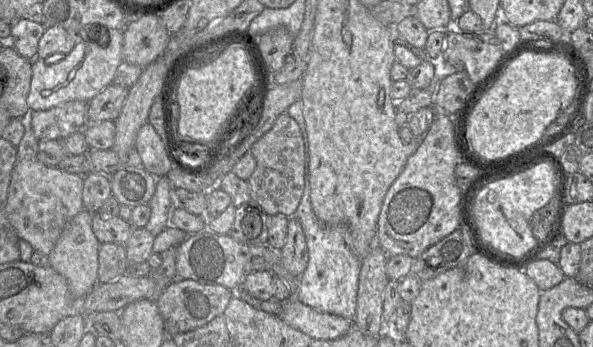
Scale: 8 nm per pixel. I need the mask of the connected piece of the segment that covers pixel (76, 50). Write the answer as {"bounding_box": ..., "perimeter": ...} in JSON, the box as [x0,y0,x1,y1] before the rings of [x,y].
{"bounding_box":[27,24,123,111],"perimeter":[[[92,24],[94,36],[108,37],[108,46],[82,40],[78,41],[65,58],[46,64],[44,59],[35,58],[32,61],[31,88],[27,96],[27,105],[32,111],[43,111],[68,101],[79,100],[89,102],[107,86],[113,83],[115,72],[122,63],[123,30],[107,28],[101,24]]]}

